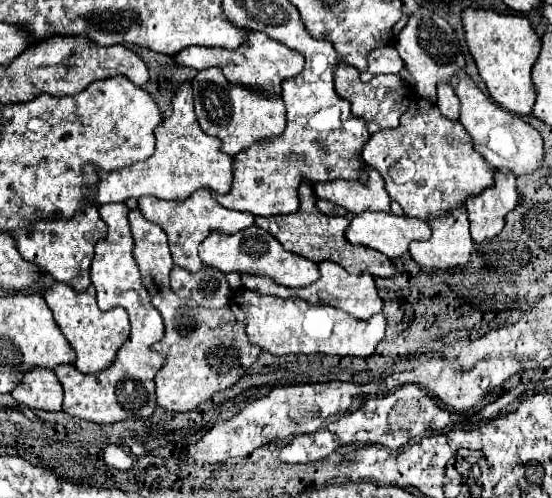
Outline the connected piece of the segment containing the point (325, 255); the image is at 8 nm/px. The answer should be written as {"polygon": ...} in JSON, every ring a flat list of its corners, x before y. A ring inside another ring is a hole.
{"polygon":[[307,181,299,189,299,211,291,213,291,215,275,217,275,219,285,217,285,221,279,223,279,233,273,233,273,235,287,251,293,251,293,253,297,253,301,257,307,257,307,259,315,261,315,263,321,263,321,261,327,261,327,259,335,261,343,269,347,269,349,273,369,273,373,277,391,277,391,275,395,275,393,263,383,253,379,253,375,249,369,249,369,247,355,247,355,245,349,245,345,241,345,229,349,225,347,217,323,215,317,209,315,201,317,199,315,199,313,187]]}

